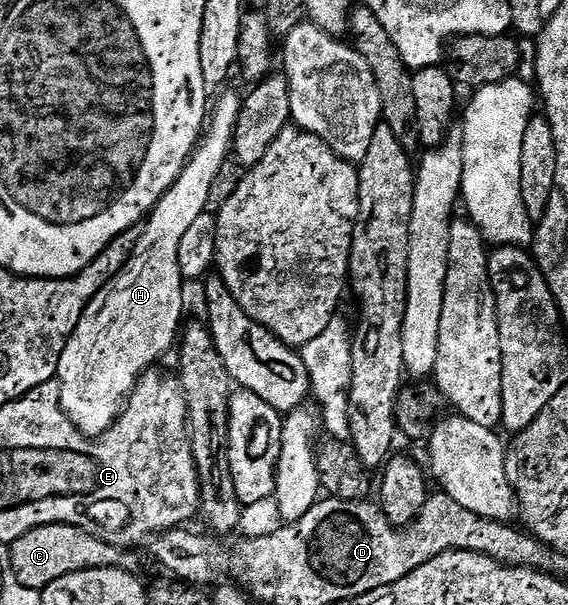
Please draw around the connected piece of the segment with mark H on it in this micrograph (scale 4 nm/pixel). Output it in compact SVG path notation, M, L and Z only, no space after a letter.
M227 91L223 92L225 95L217 105L215 102L206 132L196 144L196 150L188 158L182 173L147 216L132 258L124 266L124 270L115 275L108 286L97 293L94 301L90 301L86 313L82 313L82 321L78 321L78 329L74 329L62 353L62 361L56 370L60 384L60 408L84 435L95 437L107 433L120 418L141 377L147 371L153 370L159 364L156 362L171 347L173 350L177 342L178 332L182 327L180 318L185 318L186 315L182 303L185 278L178 269L178 247L182 245L186 229L190 229L190 225L194 225L194 221L198 221L198 217L202 217L208 211L208 198L210 189L214 189L214 177L218 177L218 169L222 169L222 165L229 162L232 155L232 138L236 132L242 99L239 94L236 96L234 92Z

